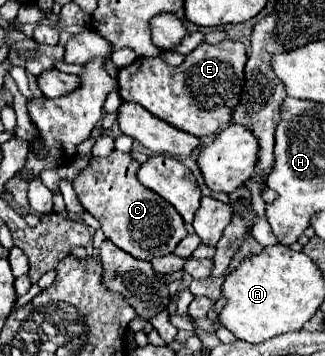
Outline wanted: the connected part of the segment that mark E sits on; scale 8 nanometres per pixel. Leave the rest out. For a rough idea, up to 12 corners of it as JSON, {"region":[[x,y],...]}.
{"region":[[202,42],[180,66],[136,58],[122,100],[210,136],[240,104],[246,46]]}

